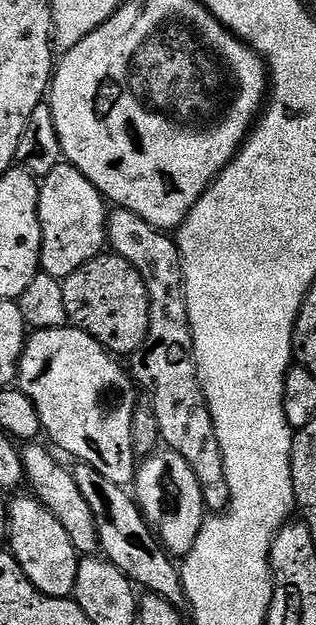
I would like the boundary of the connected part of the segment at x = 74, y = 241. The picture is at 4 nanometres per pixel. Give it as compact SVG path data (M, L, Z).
M60 162L47 176L42 177L39 185L39 221L43 239L39 262L42 271L33 278L33 282L29 282L29 290L25 290L25 294L21 294L17 301L28 329L62 328L67 324L65 294L60 282L66 280L69 274L73 274L73 270L85 266L85 262L89 262L104 251L107 244L108 215L108 201L104 200L103 195L95 189L93 182L89 182L89 178L85 178L85 174L81 174L81 170L77 170L71 164Z

